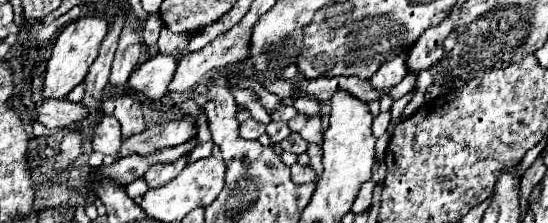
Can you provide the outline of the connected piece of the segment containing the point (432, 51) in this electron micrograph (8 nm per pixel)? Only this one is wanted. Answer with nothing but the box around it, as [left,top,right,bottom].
[406,16,454,72]

